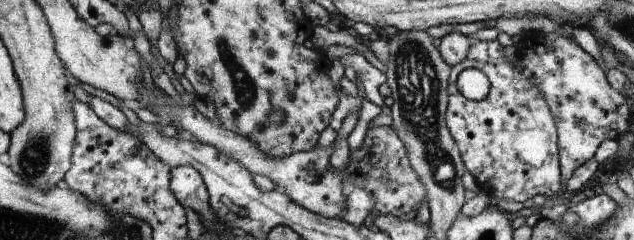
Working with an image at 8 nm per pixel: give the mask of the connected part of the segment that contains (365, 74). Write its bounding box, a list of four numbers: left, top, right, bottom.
[340,54,386,107]

